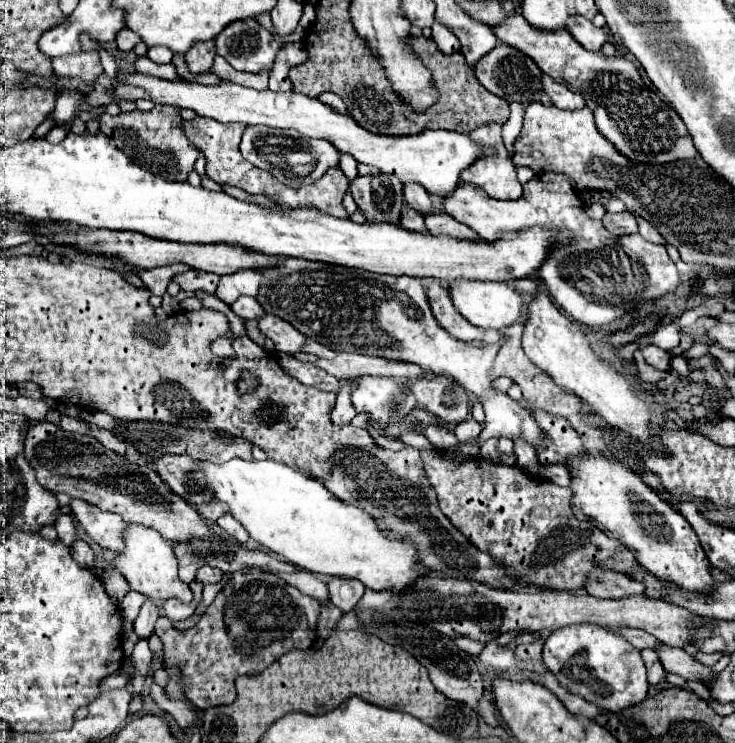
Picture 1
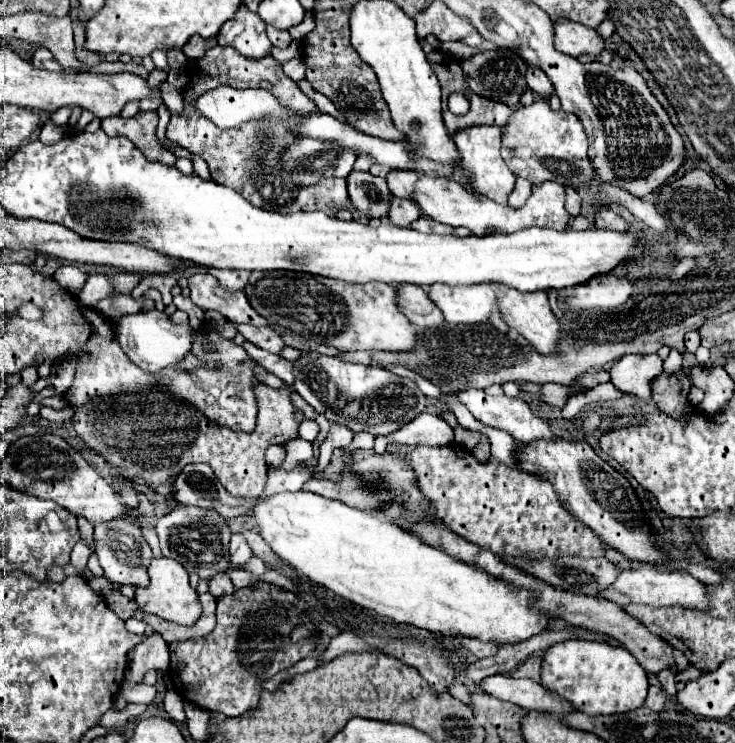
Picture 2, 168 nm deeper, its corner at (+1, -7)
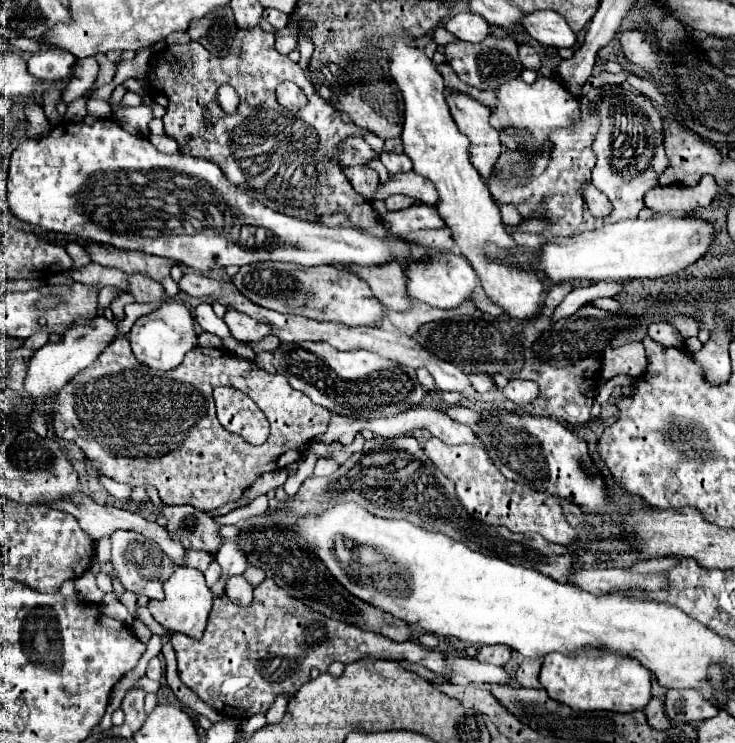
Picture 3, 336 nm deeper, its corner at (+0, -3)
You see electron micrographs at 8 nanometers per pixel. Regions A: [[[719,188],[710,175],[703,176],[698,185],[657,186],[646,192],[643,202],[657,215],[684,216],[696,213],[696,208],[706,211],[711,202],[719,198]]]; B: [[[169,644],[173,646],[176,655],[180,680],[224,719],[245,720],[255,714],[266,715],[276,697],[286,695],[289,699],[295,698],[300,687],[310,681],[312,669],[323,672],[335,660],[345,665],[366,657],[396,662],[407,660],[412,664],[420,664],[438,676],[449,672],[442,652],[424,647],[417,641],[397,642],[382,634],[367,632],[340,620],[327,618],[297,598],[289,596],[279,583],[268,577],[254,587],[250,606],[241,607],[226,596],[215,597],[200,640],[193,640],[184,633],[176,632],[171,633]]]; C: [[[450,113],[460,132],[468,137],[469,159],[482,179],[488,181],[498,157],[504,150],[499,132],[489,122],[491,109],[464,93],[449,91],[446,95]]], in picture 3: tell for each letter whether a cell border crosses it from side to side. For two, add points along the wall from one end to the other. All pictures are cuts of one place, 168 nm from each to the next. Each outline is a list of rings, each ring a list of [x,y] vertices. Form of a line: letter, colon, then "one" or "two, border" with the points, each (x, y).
A: one
B: one
C: one

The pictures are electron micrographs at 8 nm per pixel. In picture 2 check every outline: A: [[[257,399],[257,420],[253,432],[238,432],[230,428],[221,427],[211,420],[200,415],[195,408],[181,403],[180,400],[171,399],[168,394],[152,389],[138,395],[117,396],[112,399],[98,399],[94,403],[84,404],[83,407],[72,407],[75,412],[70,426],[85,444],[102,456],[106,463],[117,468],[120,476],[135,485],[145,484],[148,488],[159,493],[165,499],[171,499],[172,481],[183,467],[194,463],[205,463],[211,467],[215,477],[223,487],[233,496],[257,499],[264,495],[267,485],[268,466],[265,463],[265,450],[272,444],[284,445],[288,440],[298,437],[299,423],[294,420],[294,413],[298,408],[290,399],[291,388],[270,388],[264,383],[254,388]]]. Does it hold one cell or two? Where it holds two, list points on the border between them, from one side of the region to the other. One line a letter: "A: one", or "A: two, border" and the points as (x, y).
A: one

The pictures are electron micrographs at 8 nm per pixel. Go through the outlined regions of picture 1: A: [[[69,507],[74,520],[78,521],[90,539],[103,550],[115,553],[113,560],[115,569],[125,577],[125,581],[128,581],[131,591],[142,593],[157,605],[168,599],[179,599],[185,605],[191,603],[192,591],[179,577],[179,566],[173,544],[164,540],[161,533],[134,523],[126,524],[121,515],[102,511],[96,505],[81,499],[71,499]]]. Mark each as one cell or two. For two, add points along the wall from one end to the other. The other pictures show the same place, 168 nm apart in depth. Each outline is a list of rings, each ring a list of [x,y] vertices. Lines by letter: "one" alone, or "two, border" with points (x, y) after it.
A: two, border (128, 524), (124, 530), (124, 548), (121, 552), (115, 554)

